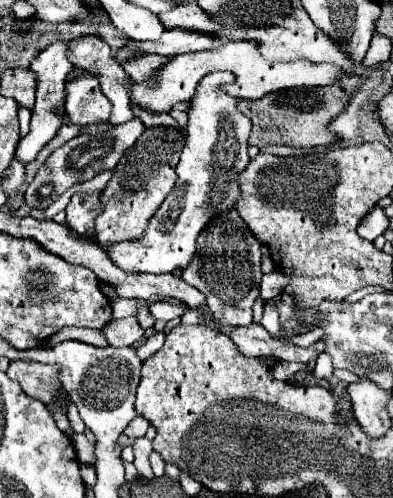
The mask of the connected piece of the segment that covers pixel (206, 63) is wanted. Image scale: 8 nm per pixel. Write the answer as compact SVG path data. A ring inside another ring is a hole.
M227 42L219 48L205 50L205 52L189 52L181 56L173 56L169 64L165 64L157 76L149 78L149 84L131 84L131 104L133 106L145 106L145 110L155 112L169 112L173 104L177 102L189 102L195 94L195 88L199 80L213 72L213 70L227 70L235 74L235 82L225 86L227 94L247 100L263 98L269 92L295 88L295 86L325 86L333 84L337 78L345 76L343 70L329 64L311 64L311 62L269 62L257 54L257 46L253 42ZM155 84L155 86L151 86Z

